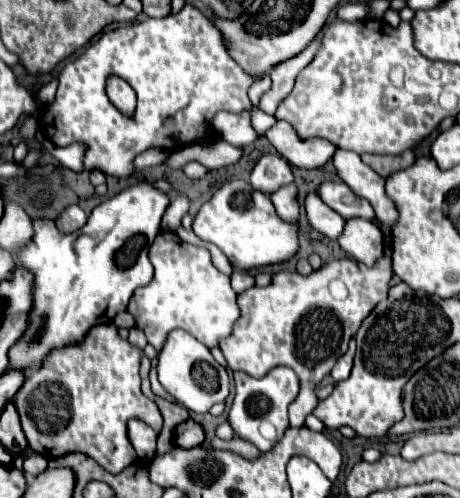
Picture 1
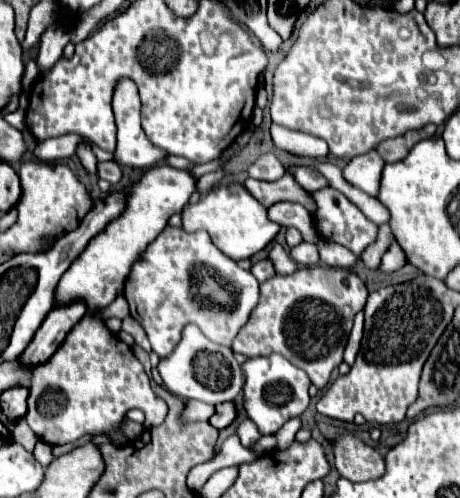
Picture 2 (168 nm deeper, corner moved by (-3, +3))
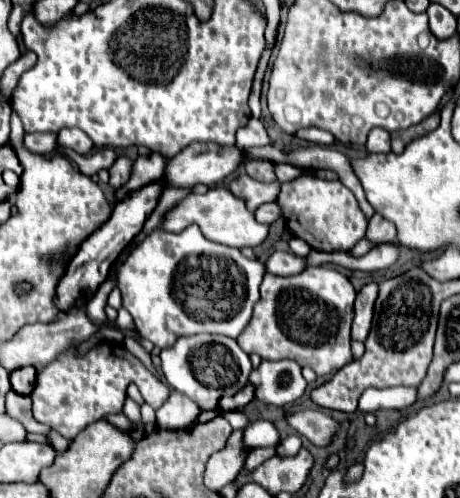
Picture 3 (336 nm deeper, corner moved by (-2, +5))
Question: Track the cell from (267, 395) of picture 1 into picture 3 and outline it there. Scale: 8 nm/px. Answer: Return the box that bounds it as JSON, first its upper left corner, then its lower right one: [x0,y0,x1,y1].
[250,359,306,407]

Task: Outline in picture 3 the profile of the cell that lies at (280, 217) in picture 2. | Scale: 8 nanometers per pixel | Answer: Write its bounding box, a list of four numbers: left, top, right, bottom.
[254,203,282,225]

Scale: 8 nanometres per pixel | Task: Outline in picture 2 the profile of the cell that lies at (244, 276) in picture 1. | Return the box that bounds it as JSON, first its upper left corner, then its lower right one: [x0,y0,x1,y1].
[251,259,275,283]

